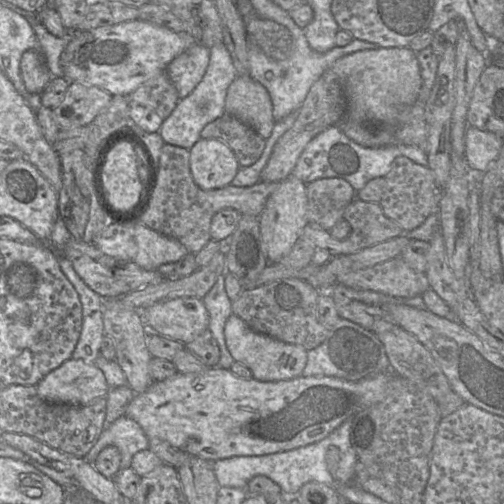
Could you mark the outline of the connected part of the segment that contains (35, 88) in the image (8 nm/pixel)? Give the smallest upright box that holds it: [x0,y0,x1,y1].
[20,47,52,94]

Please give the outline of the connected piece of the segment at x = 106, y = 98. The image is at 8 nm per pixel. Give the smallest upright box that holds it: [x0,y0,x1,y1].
[53,82,112,130]

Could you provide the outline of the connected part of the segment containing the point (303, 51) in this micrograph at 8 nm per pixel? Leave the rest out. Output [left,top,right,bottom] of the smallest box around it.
[248,33,379,122]

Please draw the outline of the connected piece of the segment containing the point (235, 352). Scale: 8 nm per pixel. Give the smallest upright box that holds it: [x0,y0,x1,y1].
[224,314,307,382]

